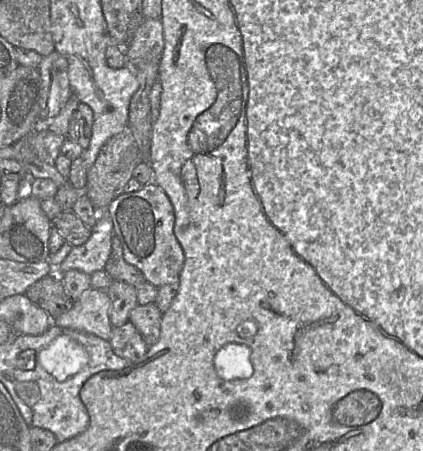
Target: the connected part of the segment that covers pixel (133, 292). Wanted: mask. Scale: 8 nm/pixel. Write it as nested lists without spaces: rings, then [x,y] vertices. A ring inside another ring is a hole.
[[[113,281],[108,289],[111,299],[110,322],[118,327],[129,321],[131,310],[138,305],[137,289],[124,282]]]

